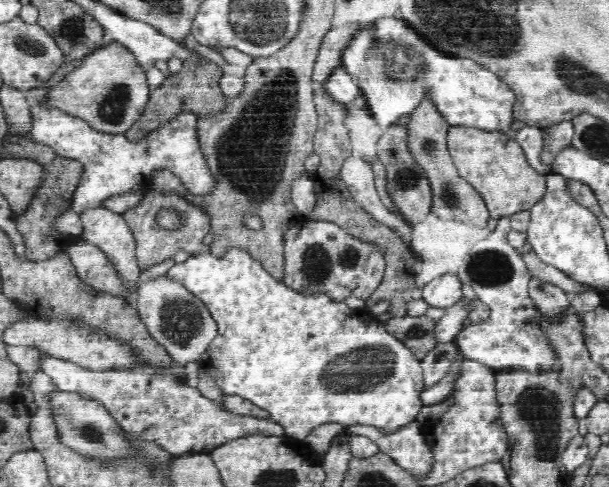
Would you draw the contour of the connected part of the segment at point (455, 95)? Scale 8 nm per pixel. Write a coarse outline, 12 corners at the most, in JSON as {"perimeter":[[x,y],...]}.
{"perimeter":[[393,16],[341,65],[389,127],[431,95],[451,127],[510,132],[515,94]]}

